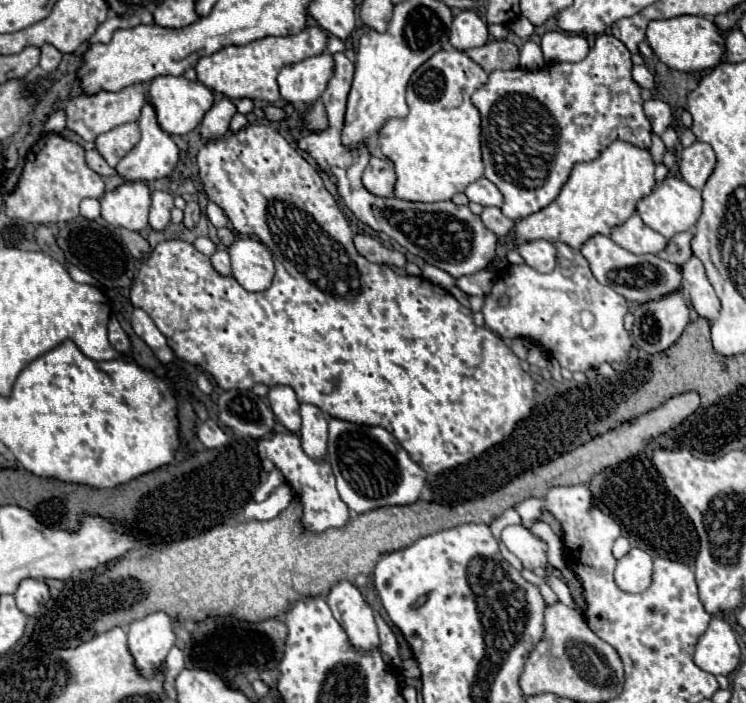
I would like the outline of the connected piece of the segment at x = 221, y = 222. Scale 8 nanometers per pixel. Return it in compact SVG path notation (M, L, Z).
M208 202L206 216L208 216L208 220L210 220L216 228L228 226L228 216L226 216L226 214L224 214L224 210L222 210L218 204L214 204L214 202Z

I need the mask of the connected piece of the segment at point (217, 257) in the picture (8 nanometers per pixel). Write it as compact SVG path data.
M218 250L210 260L212 260L212 266L214 266L214 270L218 274L222 274L222 276L230 276L232 274L232 270L230 270L230 256L228 256L226 250Z

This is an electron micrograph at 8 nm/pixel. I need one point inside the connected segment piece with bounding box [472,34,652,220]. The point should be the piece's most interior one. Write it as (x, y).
(536, 124)

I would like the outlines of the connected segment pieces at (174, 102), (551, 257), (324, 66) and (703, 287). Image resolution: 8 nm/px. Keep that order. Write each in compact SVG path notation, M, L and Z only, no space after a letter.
M156 76L146 90L148 90L148 102L156 110L156 120L160 128L168 134L188 134L190 130L194 130L214 102L210 88L198 82L190 82L184 76Z
M546 240L526 242L518 248L522 258L528 266L536 268L538 272L552 272L556 268L556 246Z
M326 52L314 58L306 58L298 64L284 66L278 74L282 100L288 104L316 102L326 90L332 72L334 72L334 60Z
M692 256L682 266L682 276L684 276L682 288L688 292L692 308L698 312L700 318L712 322L720 314L720 302L706 278L702 262L696 256Z

